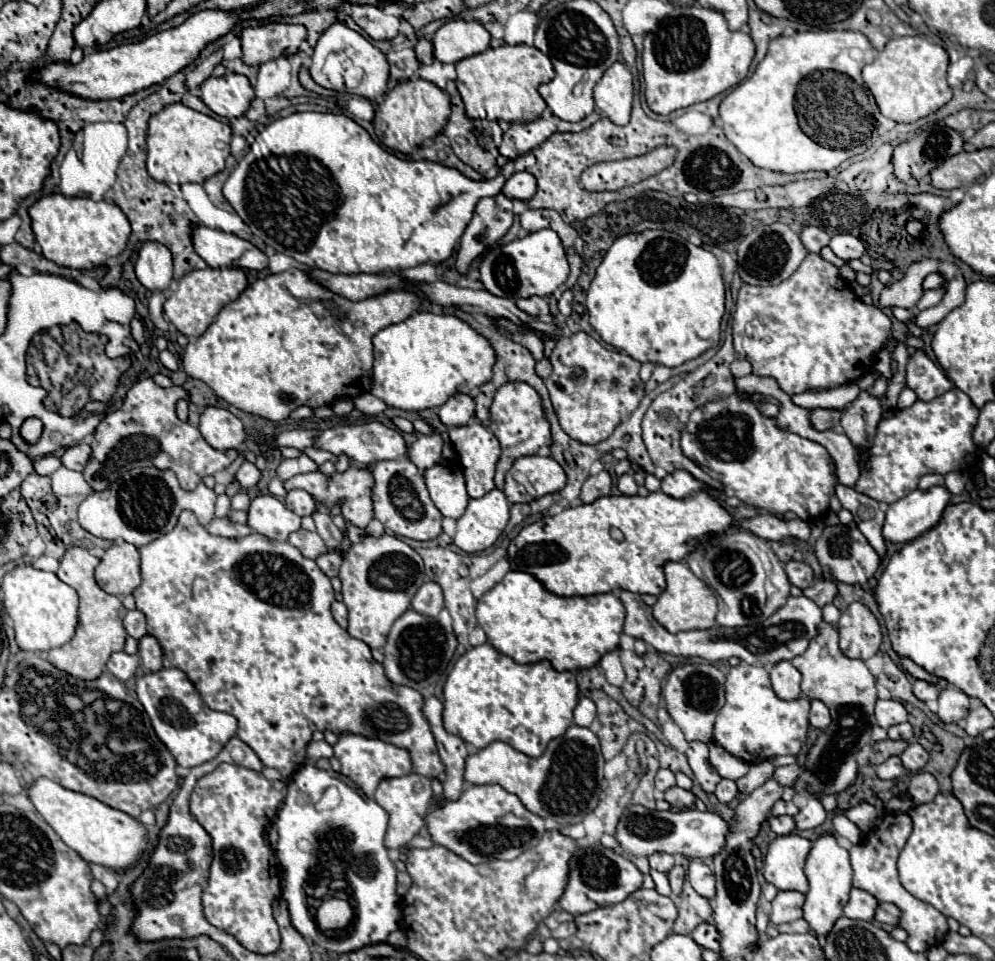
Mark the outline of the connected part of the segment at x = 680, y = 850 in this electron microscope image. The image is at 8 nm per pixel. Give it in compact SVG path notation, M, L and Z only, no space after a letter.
M627 807L623 819L619 821L615 839L621 843L621 849L633 855L649 857L653 851L661 851L669 855L685 855L705 861L719 855L725 849L727 837L731 833L733 833L731 823L717 813L709 811L701 813L697 809L671 813L671 811L649 811L645 807Z

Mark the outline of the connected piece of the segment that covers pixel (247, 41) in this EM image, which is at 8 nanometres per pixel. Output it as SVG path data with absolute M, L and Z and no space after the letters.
M267 23L261 27L245 27L241 31L241 59L247 65L261 65L277 57L293 55L299 51L299 45L305 37L307 29L303 25Z

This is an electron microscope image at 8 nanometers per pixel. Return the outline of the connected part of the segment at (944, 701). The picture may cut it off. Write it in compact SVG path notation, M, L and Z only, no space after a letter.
M955 687L943 689L939 695L939 719L943 723L959 723L969 713L969 697Z

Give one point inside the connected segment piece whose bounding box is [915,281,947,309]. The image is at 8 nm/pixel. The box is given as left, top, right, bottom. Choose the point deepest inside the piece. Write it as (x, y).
(931, 297)

